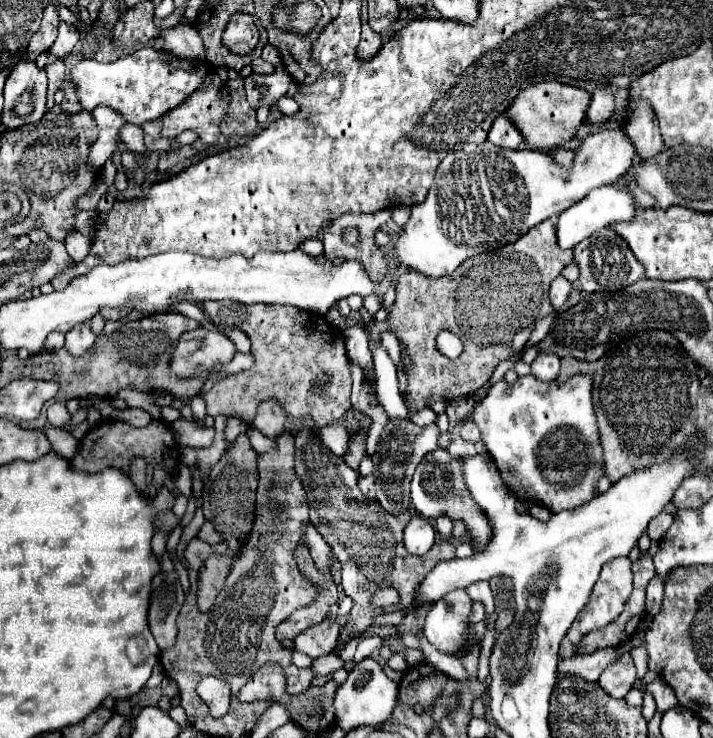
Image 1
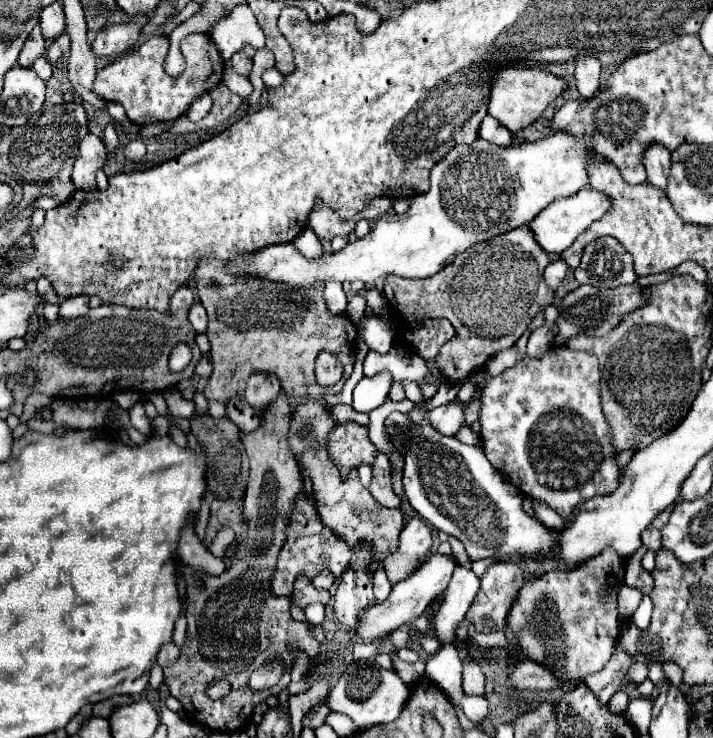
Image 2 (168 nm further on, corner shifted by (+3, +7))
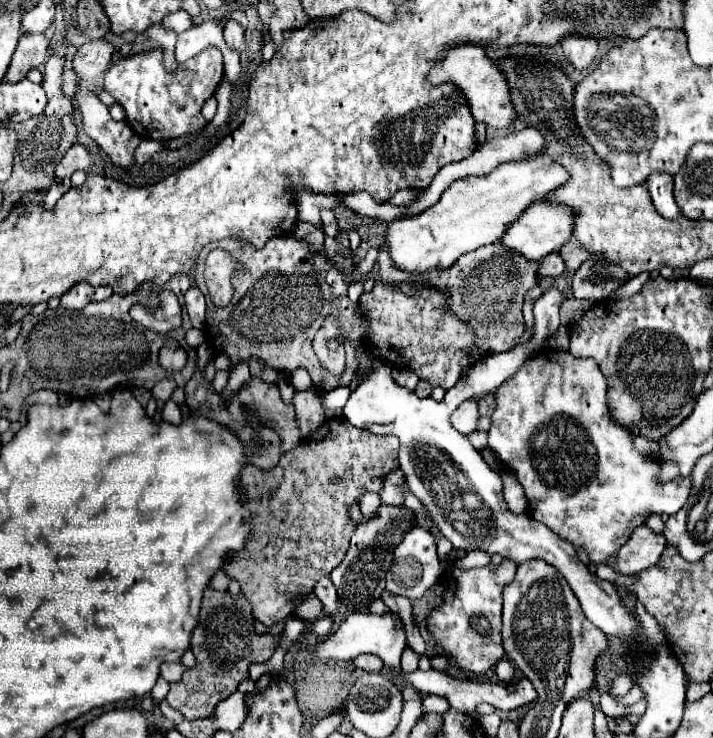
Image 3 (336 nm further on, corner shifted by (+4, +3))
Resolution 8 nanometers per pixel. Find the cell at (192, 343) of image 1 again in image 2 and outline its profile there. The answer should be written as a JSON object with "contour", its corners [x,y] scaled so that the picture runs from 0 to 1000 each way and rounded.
{"contour":[[[273,408],[273,411],[268,413],[265,435],[268,435],[268,440],[271,440],[271,446],[273,446],[276,451],[288,451],[288,449],[290,449],[290,424],[288,424],[288,416],[285,416],[279,408]]]}

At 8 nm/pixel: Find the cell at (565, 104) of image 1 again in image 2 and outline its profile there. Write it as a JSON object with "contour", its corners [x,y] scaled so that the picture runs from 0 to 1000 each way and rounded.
{"contour":[[[703,91],[694,96],[694,107],[689,110],[689,134],[683,150],[717,180],[728,180],[739,169],[745,169],[767,148],[767,142],[790,123],[795,123],[795,112],[767,96]]]}

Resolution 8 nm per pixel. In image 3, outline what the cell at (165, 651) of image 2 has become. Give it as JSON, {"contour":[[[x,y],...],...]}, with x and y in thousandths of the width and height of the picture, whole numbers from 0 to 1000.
{"contour":[[[241,896],[241,898],[227,898],[224,901],[224,915],[233,920],[233,923],[250,923],[258,912],[258,901],[255,896]]]}

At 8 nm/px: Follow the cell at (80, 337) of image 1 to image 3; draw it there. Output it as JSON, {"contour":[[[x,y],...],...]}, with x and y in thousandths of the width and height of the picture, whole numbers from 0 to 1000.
{"contour":[[[109,383],[109,389],[101,389],[93,400],[84,402],[84,413],[90,419],[118,419],[132,400],[132,389],[123,383]]]}

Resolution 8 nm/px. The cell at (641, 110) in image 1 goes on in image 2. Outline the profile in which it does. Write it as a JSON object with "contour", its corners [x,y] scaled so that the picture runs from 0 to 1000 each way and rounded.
{"contour":[[[913,196],[905,205],[905,226],[907,226],[907,243],[913,251],[924,253],[927,259],[935,256],[935,237],[941,232],[941,210],[927,196]]]}

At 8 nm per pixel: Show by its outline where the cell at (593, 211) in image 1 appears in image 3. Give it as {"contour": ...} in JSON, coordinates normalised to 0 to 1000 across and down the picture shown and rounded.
{"contour":[[[763,272],[763,275],[749,275],[749,280],[738,283],[738,291],[710,313],[704,321],[704,332],[712,337],[721,337],[732,343],[743,354],[760,354],[766,346],[780,343],[794,332],[805,316],[805,299],[811,294],[811,286],[791,278],[791,275],[777,275],[777,272]]]}

